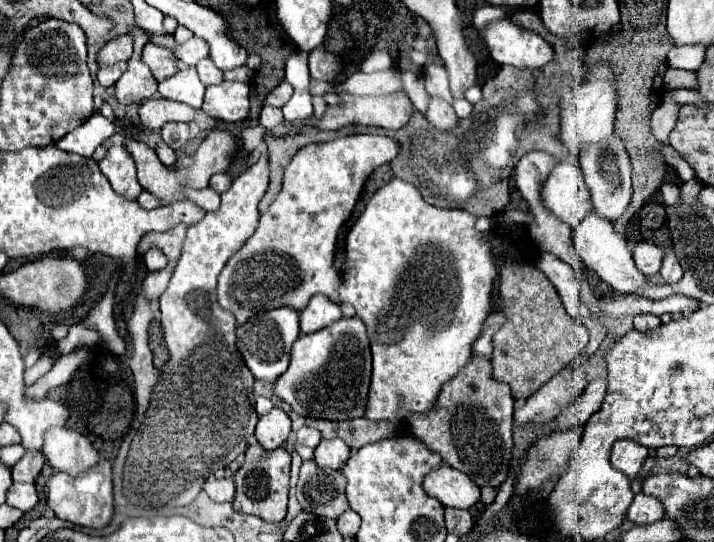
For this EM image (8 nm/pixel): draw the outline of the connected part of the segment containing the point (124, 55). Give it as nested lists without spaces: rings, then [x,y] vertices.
[[[120,35],[110,39],[98,53],[98,67],[108,67],[112,63],[127,62],[133,53],[132,35]]]

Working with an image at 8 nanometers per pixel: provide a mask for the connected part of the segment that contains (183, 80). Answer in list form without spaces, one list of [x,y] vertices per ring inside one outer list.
[[[180,69],[176,71],[176,75],[172,75],[170,79],[162,81],[158,85],[158,93],[164,99],[172,99],[172,101],[180,101],[186,103],[194,109],[202,107],[202,99],[204,99],[204,83],[198,79],[196,69]]]

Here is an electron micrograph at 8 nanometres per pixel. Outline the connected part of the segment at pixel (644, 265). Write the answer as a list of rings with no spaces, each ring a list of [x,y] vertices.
[[[638,243],[634,249],[632,249],[632,257],[636,261],[636,267],[646,275],[646,277],[652,277],[652,275],[658,275],[660,267],[662,267],[662,255],[664,255],[664,249],[656,247],[654,243]]]

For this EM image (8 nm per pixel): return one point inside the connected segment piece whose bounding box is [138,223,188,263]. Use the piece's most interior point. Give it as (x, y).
(170, 242)

